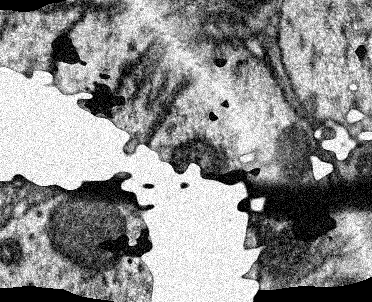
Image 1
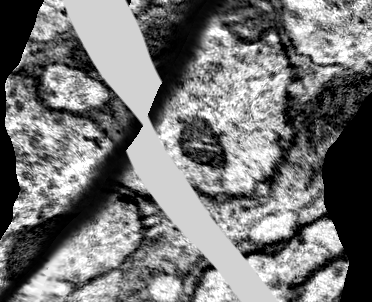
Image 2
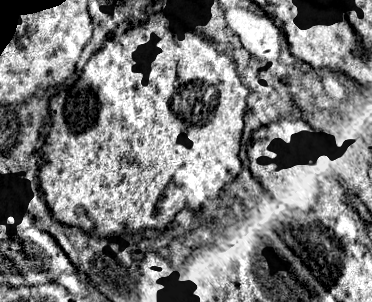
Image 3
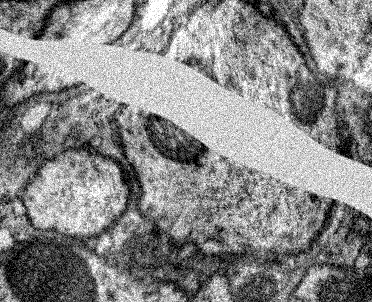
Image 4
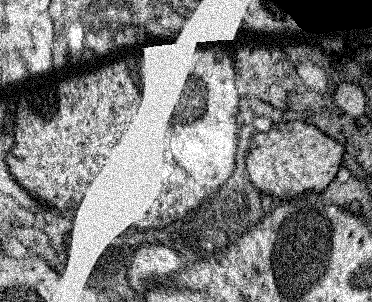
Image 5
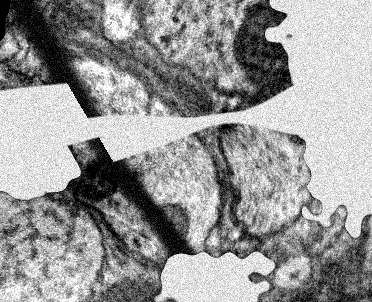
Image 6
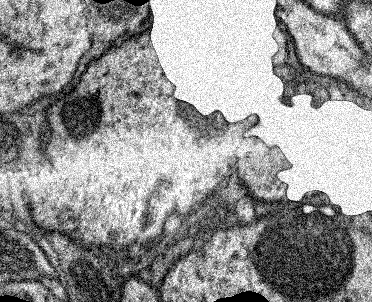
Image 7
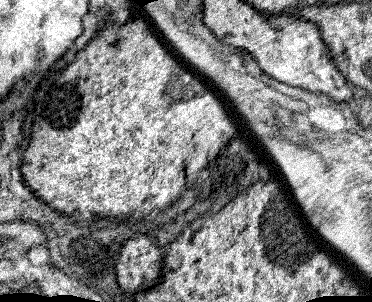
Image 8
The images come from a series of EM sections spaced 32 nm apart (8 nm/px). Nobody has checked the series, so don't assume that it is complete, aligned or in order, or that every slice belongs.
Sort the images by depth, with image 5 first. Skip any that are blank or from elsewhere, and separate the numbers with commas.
5, 1, 6, 8, 2, 4, 3, 7

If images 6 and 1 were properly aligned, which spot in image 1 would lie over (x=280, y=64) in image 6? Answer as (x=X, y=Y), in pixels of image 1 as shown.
(x=87, y=205)

